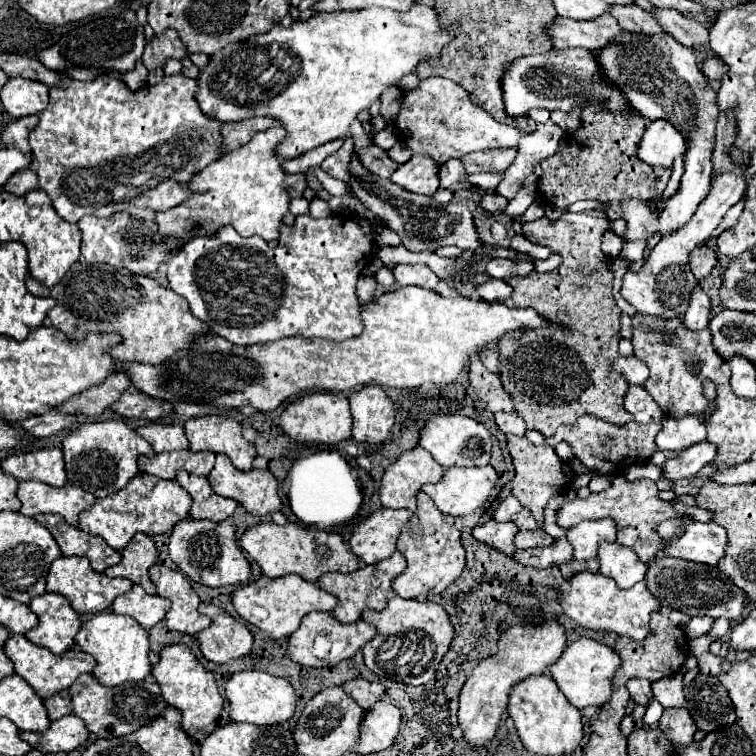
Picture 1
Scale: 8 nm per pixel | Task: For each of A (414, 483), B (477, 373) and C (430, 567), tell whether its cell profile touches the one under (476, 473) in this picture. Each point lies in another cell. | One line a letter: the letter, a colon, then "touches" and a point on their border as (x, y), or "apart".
A: touches (433, 483)
B: apart
C: touches (437, 507)

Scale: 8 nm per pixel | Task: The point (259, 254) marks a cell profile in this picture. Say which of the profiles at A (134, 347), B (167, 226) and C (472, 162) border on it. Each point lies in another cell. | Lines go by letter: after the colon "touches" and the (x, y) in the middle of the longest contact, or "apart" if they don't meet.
A: touches (189, 308)
B: touches (235, 231)
C: apart

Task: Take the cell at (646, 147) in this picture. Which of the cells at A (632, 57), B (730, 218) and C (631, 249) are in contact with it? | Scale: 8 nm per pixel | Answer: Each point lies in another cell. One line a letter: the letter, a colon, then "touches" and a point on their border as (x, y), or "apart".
A: touches (676, 128)
B: apart
C: apart

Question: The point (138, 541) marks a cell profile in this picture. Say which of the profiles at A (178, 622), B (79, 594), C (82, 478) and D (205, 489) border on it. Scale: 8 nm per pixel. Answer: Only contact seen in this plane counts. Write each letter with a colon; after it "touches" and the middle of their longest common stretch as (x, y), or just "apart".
A: touches (151, 579)
B: touches (119, 577)
C: apart
D: apart

